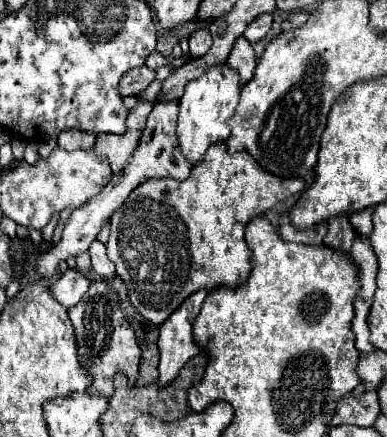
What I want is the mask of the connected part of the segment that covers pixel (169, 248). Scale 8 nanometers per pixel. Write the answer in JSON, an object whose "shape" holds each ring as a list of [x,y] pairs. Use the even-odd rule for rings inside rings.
{"shape":[[[216,144],[212,148],[208,148],[204,160],[200,164],[196,164],[196,168],[192,168],[192,176],[184,182],[178,182],[178,180],[170,180],[170,178],[156,178],[156,180],[148,180],[146,184],[140,184],[140,188],[132,190],[132,194],[128,196],[128,200],[122,204],[122,208],[118,212],[114,212],[112,220],[110,220],[110,240],[108,240],[108,258],[116,264],[116,276],[124,280],[126,288],[128,288],[128,298],[132,302],[132,306],[152,324],[160,326],[190,294],[198,292],[198,290],[214,290],[218,286],[228,286],[228,288],[236,288],[240,284],[244,284],[248,280],[248,274],[250,274],[250,250],[244,242],[244,228],[246,224],[254,218],[254,216],[260,216],[264,214],[268,208],[276,206],[278,202],[302,192],[304,184],[302,184],[302,178],[278,178],[274,174],[268,174],[264,172],[256,162],[254,158],[250,158],[250,154],[246,152],[236,152],[236,154],[228,154],[228,148],[226,144]]]}

